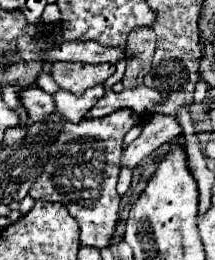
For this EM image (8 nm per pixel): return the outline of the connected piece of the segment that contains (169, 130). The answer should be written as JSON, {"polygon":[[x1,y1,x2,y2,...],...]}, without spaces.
{"polygon":[[152,114,148,122,144,124,142,134,124,150,122,154,122,166,134,168,144,156,150,156,156,148,160,148,164,142,170,142,172,138,182,134,182,126,174,116,166,114]]}

